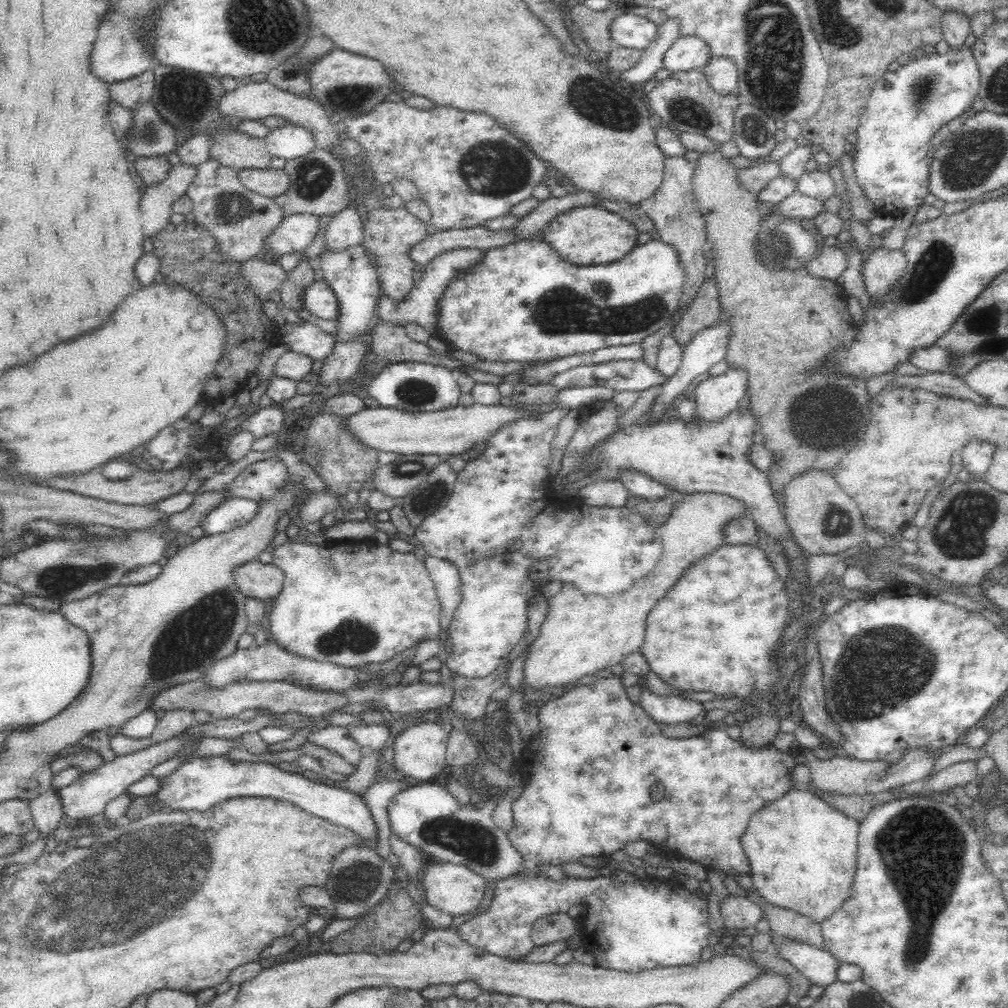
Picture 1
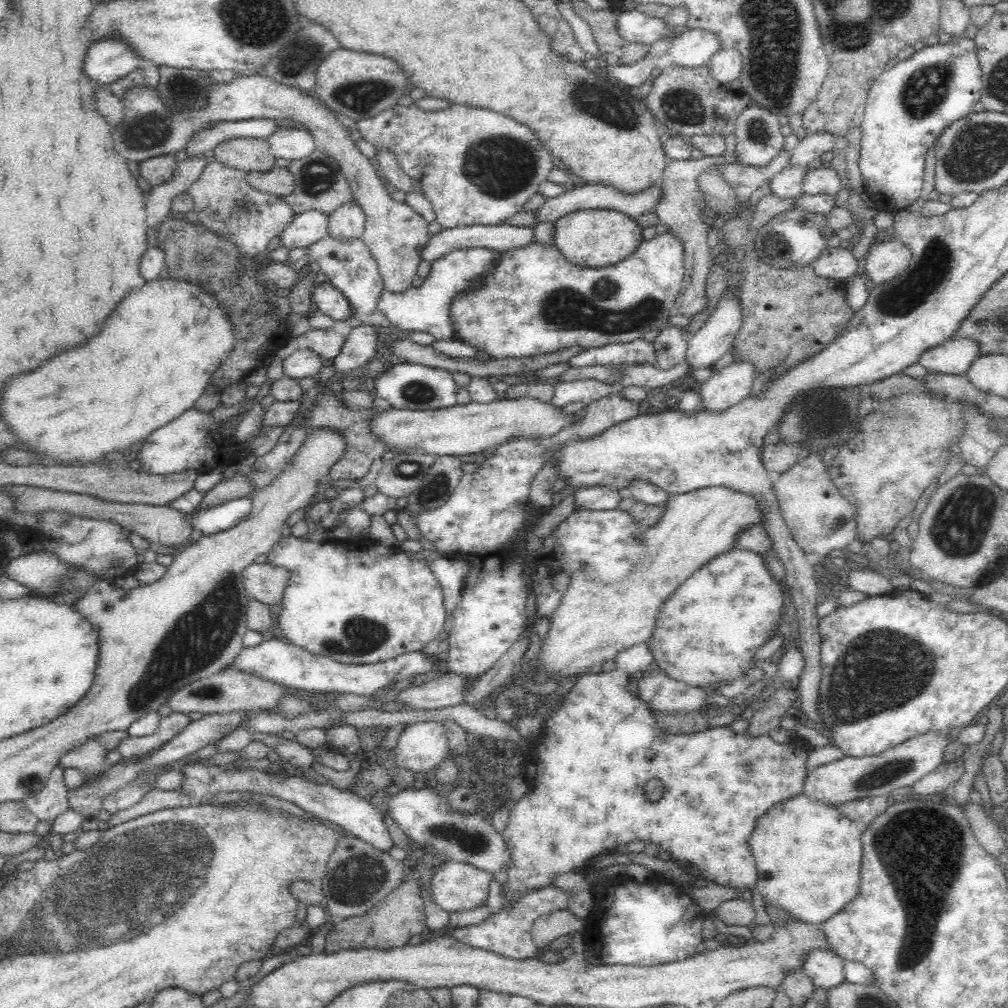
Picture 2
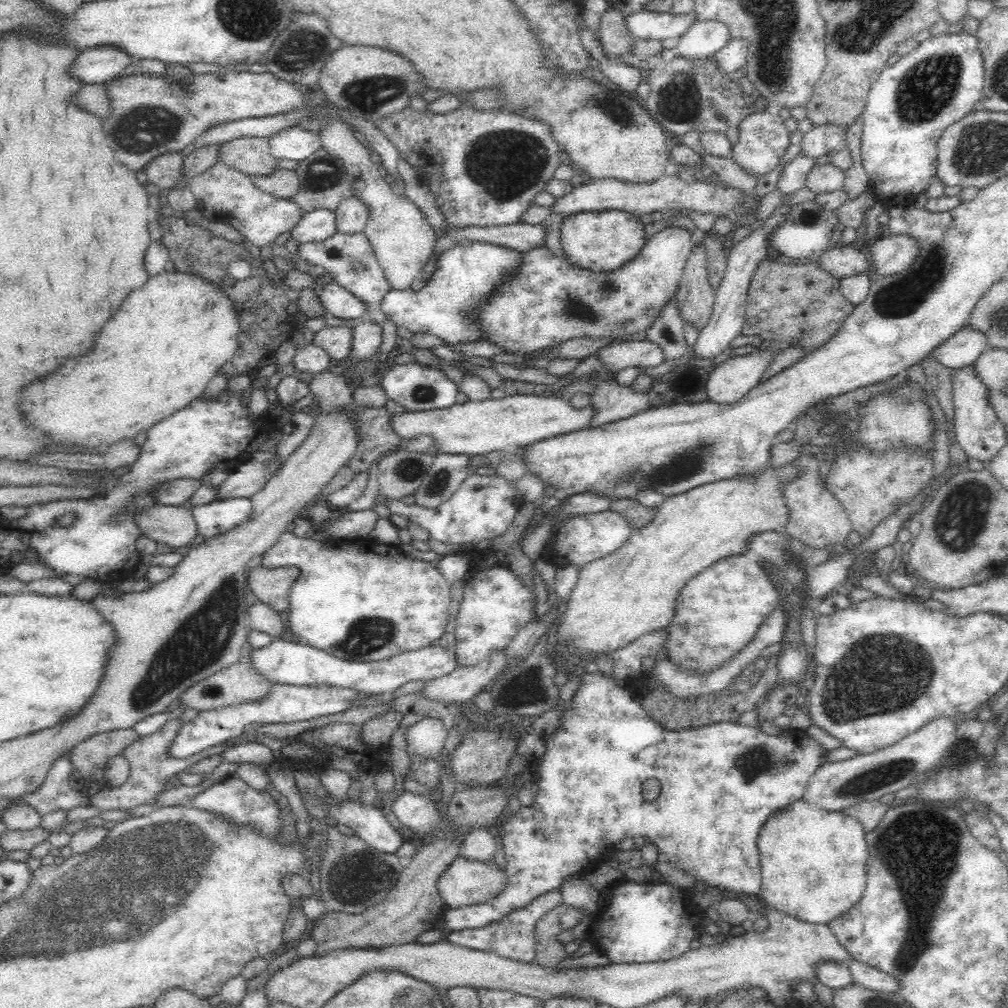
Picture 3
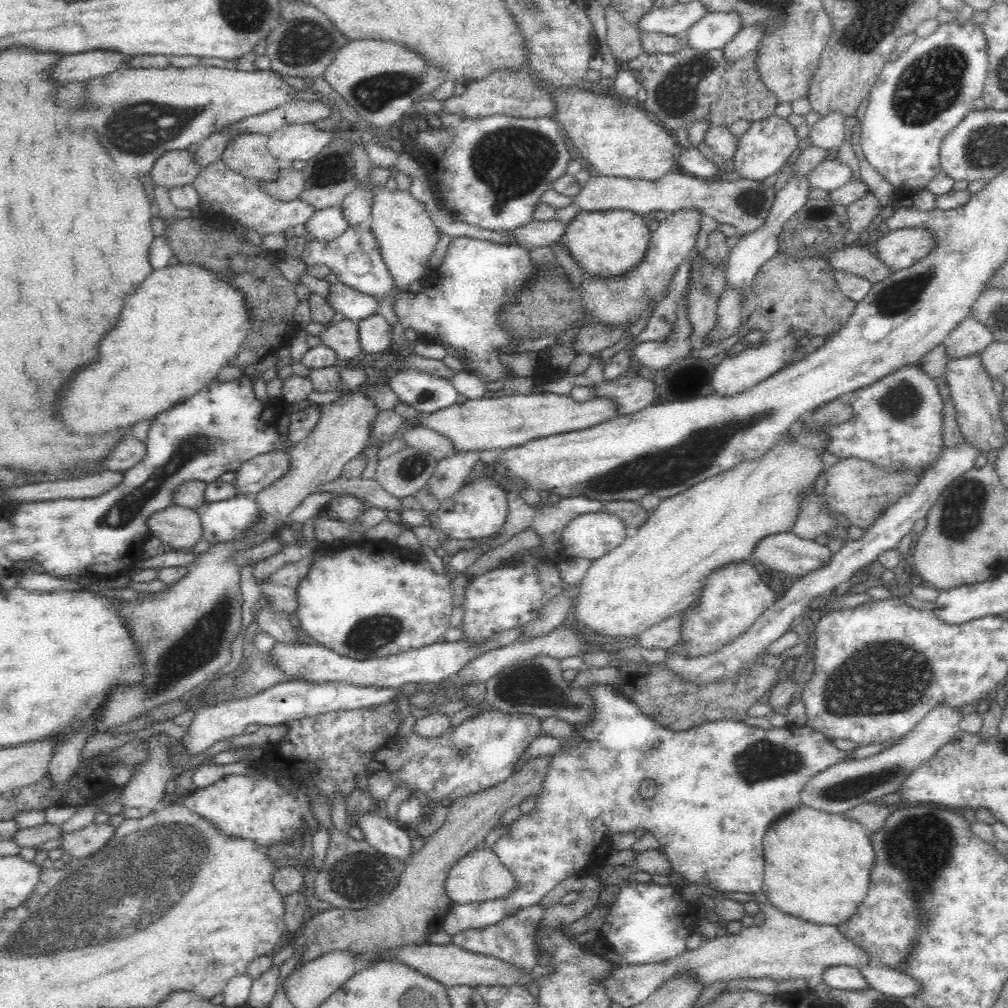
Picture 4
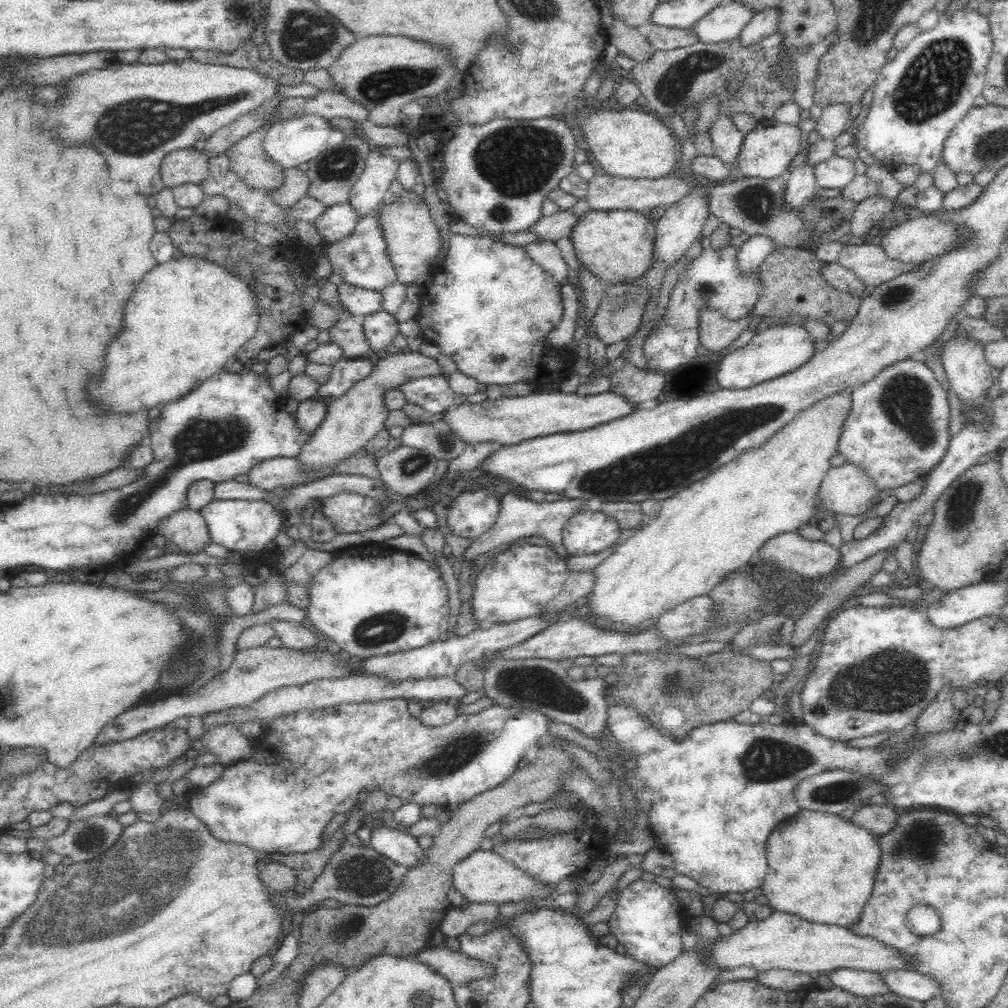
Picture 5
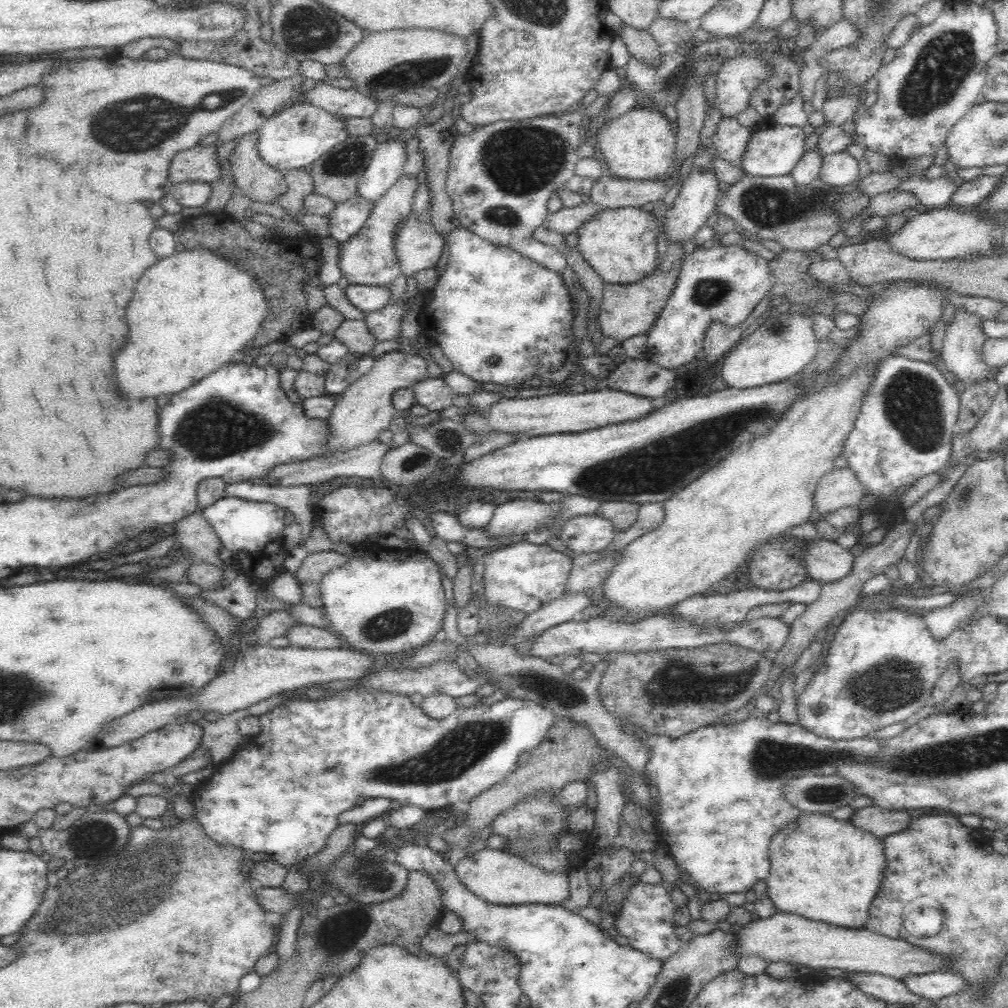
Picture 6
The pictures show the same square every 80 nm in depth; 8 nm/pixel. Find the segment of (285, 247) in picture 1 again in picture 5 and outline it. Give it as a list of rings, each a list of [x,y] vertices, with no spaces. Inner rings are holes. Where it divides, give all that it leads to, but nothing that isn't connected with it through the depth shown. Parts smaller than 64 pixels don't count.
[[[348,201],[328,207],[312,222],[317,232],[330,243],[348,236],[354,230],[355,224],[362,218],[351,208]]]

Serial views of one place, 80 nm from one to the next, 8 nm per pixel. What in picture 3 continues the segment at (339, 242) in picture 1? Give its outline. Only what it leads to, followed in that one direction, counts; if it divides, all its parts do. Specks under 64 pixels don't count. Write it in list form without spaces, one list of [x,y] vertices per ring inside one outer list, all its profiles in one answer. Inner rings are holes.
[[[358,197],[342,199],[335,210],[336,230],[340,234],[363,232],[368,220],[368,207]]]

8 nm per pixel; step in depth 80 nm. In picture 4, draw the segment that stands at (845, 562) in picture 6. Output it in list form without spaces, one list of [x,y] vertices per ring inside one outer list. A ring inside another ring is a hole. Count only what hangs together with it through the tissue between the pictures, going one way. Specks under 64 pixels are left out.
[[[791,530],[766,536],[758,542],[753,555],[766,568],[794,577],[803,577],[824,566],[833,556],[827,546],[803,539]]]

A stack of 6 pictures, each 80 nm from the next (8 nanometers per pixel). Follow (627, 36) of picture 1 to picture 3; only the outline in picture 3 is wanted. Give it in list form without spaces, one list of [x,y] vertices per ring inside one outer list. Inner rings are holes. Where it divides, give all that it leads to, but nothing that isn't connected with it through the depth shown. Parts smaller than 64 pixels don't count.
[[[644,8],[624,17],[626,26],[636,39],[666,40],[682,36],[694,22],[695,12],[672,14],[671,12],[652,12]]]

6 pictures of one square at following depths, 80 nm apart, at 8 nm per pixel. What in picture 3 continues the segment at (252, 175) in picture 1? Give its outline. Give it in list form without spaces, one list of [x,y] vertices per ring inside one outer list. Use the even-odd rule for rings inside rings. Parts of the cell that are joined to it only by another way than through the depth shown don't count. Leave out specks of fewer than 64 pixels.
[[[276,167],[268,176],[254,175],[251,181],[262,192],[278,198],[289,199],[299,189],[299,178],[296,171]]]

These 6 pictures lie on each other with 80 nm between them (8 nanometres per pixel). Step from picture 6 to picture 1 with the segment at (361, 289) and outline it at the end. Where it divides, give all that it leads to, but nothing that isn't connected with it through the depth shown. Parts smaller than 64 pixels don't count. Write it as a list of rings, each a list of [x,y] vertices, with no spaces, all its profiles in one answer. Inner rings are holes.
[[[314,281],[304,290],[304,309],[310,311],[312,318],[337,320],[340,314],[340,305],[334,291],[325,281]]]

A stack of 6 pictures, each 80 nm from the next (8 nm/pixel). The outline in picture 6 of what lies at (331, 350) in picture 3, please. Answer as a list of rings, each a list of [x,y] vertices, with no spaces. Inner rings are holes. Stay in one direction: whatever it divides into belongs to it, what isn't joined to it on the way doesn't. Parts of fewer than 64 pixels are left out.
[[[345,319],[339,325],[333,336],[348,349],[348,353],[367,355],[378,344],[364,320]]]

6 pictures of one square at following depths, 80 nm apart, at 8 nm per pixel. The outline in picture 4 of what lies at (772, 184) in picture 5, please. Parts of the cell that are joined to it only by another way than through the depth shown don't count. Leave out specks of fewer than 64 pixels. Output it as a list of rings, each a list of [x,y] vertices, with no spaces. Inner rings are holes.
[[[675,170],[673,172],[668,172],[664,176],[661,176],[660,178],[656,180],[642,180],[642,179],[632,179],[632,178],[626,178],[626,177],[616,177],[616,176],[596,176],[596,177],[590,177],[588,179],[588,182],[579,187],[579,193],[577,194],[577,189],[576,193],[574,196],[570,196],[571,200],[573,200],[574,206],[578,206],[581,211],[603,211],[603,210],[631,210],[632,212],[635,212],[636,214],[648,214],[649,212],[654,212],[655,210],[664,210],[664,212],[668,213],[673,213],[676,212],[676,210],[682,210],[682,208],[697,208],[698,210],[701,210],[701,212],[704,215],[712,216],[712,218],[716,219],[719,223],[724,223],[724,224],[731,224],[732,226],[735,226],[739,232],[739,235],[743,236],[745,234],[748,234],[749,232],[752,232],[754,229],[757,229],[758,227],[761,227],[762,224],[766,222],[769,210],[771,209],[772,203],[775,201],[775,196],[776,193],[774,191],[774,187],[766,187],[762,183],[762,181],[754,181],[754,180],[748,180],[744,179],[742,177],[736,177],[734,176],[733,179],[731,180],[726,180],[726,181],[714,181],[714,180],[707,180],[704,178],[696,177],[692,174],[687,174],[686,172],[683,171],[678,171]]]

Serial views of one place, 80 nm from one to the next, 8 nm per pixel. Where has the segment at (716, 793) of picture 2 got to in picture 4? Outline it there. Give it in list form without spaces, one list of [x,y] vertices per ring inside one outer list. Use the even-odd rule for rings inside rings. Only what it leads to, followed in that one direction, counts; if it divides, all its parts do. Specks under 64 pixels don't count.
[[[685,611],[676,616],[670,616],[654,626],[650,626],[645,631],[642,631],[637,638],[637,645],[642,648],[655,648],[667,649],[674,646],[681,637],[681,626],[683,623],[682,617]],[[595,684],[589,688],[589,694],[593,702],[595,712],[595,719],[584,725],[576,725],[575,729],[579,732],[579,739],[561,739],[562,752],[556,752],[552,755],[552,764],[550,772],[546,776],[546,782],[542,784],[542,790],[539,795],[534,798],[535,808],[522,814],[518,820],[512,822],[507,828],[506,832],[495,842],[492,847],[493,851],[498,855],[501,863],[510,869],[510,872],[516,878],[518,886],[508,894],[508,896],[500,897],[494,900],[485,900],[479,903],[470,904],[456,904],[450,905],[446,916],[443,918],[441,929],[445,930],[450,936],[458,934],[458,932],[468,929],[481,929],[485,926],[490,926],[500,922],[510,910],[514,908],[526,908],[533,904],[538,904],[545,895],[556,888],[556,885],[580,872],[584,868],[584,854],[586,856],[598,856],[598,844],[604,844],[611,840],[614,834],[618,832],[636,832],[638,828],[645,830],[658,839],[660,850],[665,853],[668,860],[671,862],[671,870],[679,872],[687,883],[699,883],[707,886],[719,893],[723,892],[741,892],[754,895],[761,891],[764,879],[765,862],[763,857],[763,836],[766,830],[770,828],[770,824],[774,824],[776,820],[786,816],[788,812],[794,810],[797,804],[801,802],[801,792],[809,779],[828,768],[832,768],[834,764],[840,764],[844,760],[854,760],[846,750],[838,749],[831,739],[824,736],[820,731],[806,725],[795,725],[794,727],[786,726],[782,728],[765,729],[762,727],[754,727],[747,725],[743,721],[732,720],[715,720],[712,722],[705,722],[697,727],[684,729],[682,731],[674,732],[672,729],[664,728],[652,717],[642,713],[638,706],[632,705],[628,697],[624,697],[616,692],[616,689],[611,684]],[[652,779],[657,785],[656,794],[650,798],[640,797],[639,787],[642,780]]]

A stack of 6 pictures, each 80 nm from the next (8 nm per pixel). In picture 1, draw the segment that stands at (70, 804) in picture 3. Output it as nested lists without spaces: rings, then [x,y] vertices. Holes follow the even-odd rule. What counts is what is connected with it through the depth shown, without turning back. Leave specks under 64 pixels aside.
[[[51,786],[48,791],[31,799],[28,804],[38,833],[42,837],[51,836],[59,827],[64,814],[60,802],[60,790]]]

